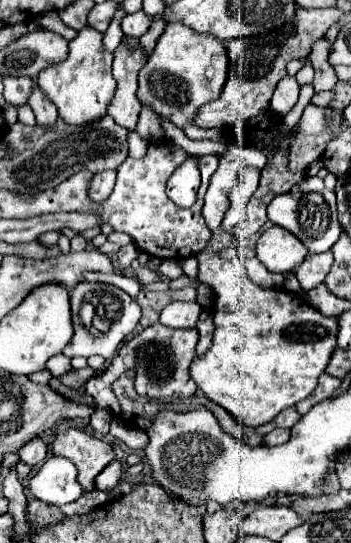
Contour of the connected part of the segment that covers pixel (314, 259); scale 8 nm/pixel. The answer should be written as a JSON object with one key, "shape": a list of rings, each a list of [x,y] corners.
{"shape":[[[332,252],[322,254],[308,254],[306,260],[296,268],[296,278],[304,290],[316,288],[320,282],[324,282],[326,274],[332,266]]]}

